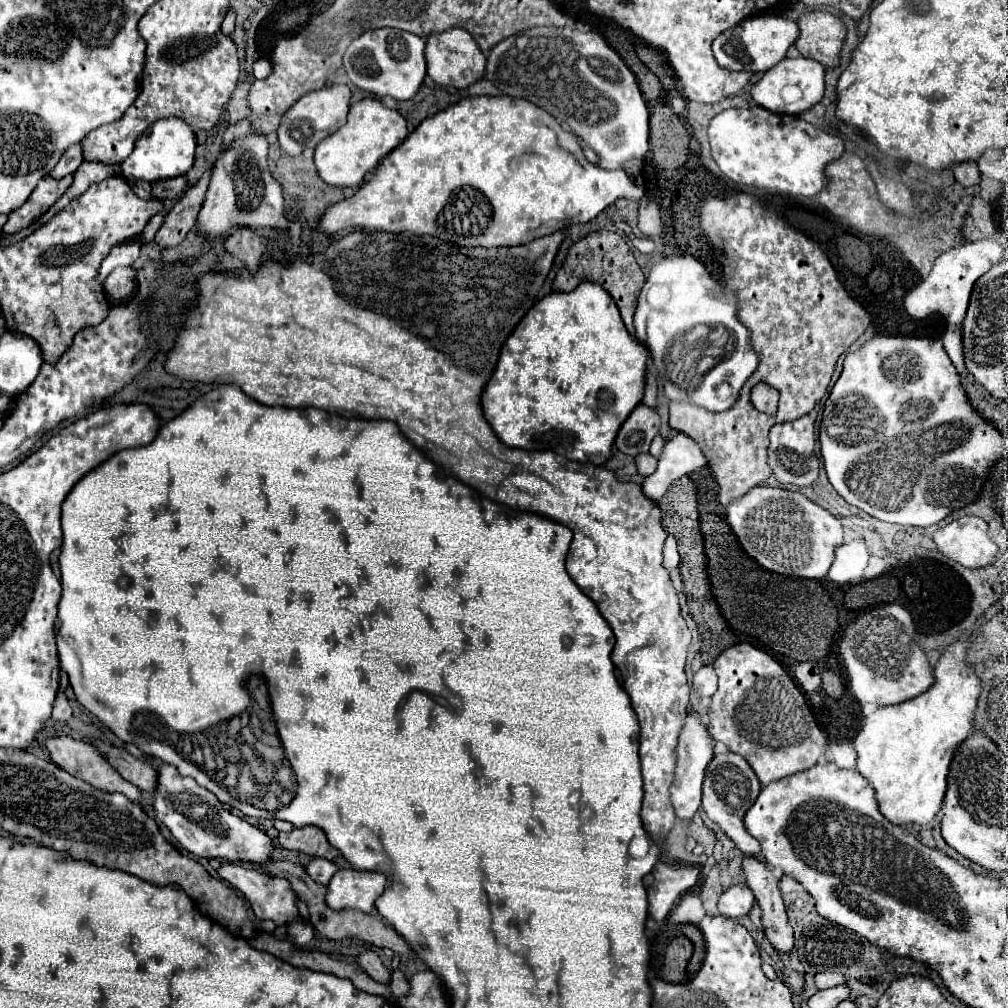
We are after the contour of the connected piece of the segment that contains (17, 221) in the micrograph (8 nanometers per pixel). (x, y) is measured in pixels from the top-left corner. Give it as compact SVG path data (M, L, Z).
M74 174L64 176L62 180L52 180L52 178L42 178L38 186L34 188L34 194L8 216L8 222L4 224L2 232L4 234L16 234L30 224L34 224L42 214L48 212L48 208L64 194L64 190L74 182Z

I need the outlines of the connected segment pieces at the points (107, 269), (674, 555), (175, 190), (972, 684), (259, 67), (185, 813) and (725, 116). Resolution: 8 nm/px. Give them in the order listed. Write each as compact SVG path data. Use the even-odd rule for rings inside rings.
M136 238L136 240L130 240L130 242L126 242L126 244L130 244L130 246L116 246L116 248L104 258L104 262L102 262L100 270L98 270L98 282L104 284L106 278L108 278L108 274L110 274L114 268L118 268L118 266L130 268L130 266L136 262L142 242Z
M668 536L666 544L664 544L664 568L668 572L674 572L678 568L678 562L680 562L680 556L676 550L676 540L672 536Z
M178 176L178 178L168 178L168 180L160 180L152 184L152 194L160 200L174 200L178 198L184 190L186 190L186 176Z
M958 638L956 642L948 644L934 666L934 684L930 690L922 692L916 698L900 702L898 706L878 706L870 716L864 718L862 728L854 740L858 752L858 772L876 790L880 812L892 824L928 824L942 808L950 762L954 760L958 746L974 732L974 712L978 696L982 692L982 680L974 672L974 666L966 660L968 648L968 638Z
M260 58L260 60L256 62L256 66L254 66L254 76L256 76L258 80L266 80L270 74L272 74L272 64L270 64L266 58Z
M160 764L158 790L154 794L154 812L158 820L168 826L172 836L192 854L202 858L220 858L224 862L268 862L272 858L272 838L260 828L248 824L244 818L224 810L218 798L198 786L192 778L178 774L176 766Z
M762 106L728 108L712 118L708 128L712 156L720 170L734 182L762 190L818 198L828 186L826 166L844 154L844 142L790 114L774 114Z

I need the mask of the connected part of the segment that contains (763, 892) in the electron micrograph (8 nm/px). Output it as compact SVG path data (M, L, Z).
M760 858L742 860L742 872L748 888L754 892L756 902L762 908L762 924L766 938L772 942L774 948L782 952L790 952L792 948L792 926L786 918L786 908L782 900L782 892L778 888L778 880L768 864Z

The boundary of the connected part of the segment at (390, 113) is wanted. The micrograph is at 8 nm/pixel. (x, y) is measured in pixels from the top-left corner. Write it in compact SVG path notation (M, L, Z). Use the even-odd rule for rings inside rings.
M362 98L360 102L350 106L348 122L316 146L314 164L326 184L342 188L356 186L362 182L368 170L372 170L386 154L390 154L406 138L406 134L406 120L398 110L384 106L376 98Z

